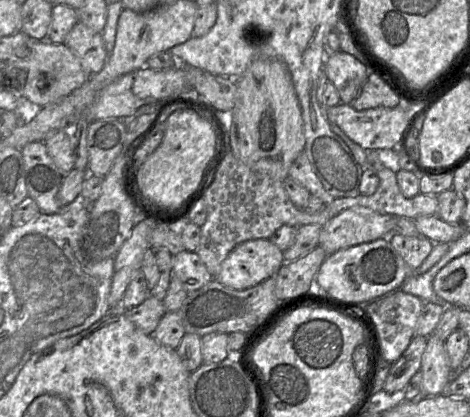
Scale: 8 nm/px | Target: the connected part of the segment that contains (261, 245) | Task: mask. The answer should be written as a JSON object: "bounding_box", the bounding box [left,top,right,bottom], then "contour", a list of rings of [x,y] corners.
{"bounding_box":[213,239,283,290],"contour":[[[270,239],[248,240],[227,255],[213,279],[229,288],[245,290],[274,276],[283,264],[283,251]]]}

